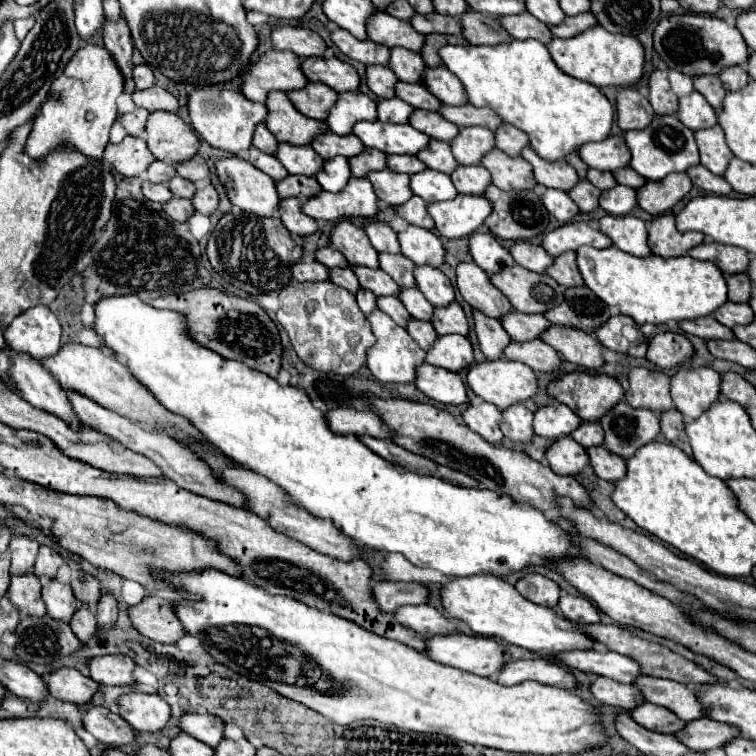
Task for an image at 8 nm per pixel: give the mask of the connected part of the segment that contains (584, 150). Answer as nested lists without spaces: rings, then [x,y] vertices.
[[[608,136],[606,140],[584,144],[578,150],[578,156],[588,164],[588,168],[608,170],[608,172],[624,168],[630,162],[630,150],[622,136]]]

